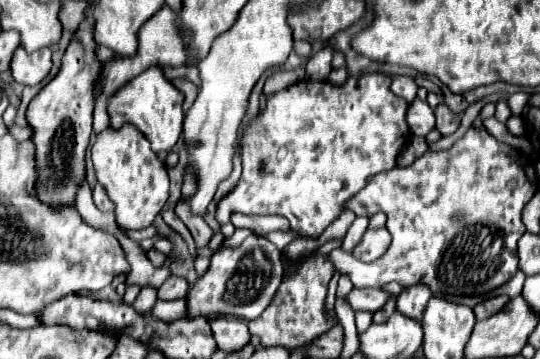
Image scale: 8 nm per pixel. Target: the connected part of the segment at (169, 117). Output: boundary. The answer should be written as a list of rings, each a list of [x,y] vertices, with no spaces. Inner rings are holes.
[[[159,66],[147,68],[145,72],[141,72],[141,76],[137,76],[137,80],[129,80],[129,84],[121,88],[121,92],[109,96],[109,126],[113,130],[119,130],[121,126],[131,124],[151,142],[151,150],[155,154],[169,152],[183,132],[181,104],[183,94],[165,78],[163,70]]]

